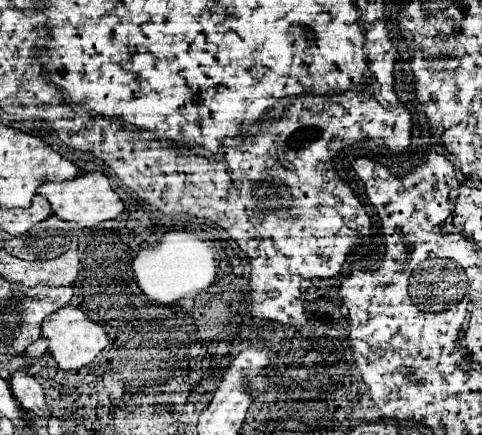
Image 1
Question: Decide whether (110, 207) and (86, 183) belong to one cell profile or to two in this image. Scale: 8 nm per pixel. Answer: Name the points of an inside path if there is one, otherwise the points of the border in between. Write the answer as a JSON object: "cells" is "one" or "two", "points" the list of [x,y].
{"cells":"one","points":[[100,194]]}

